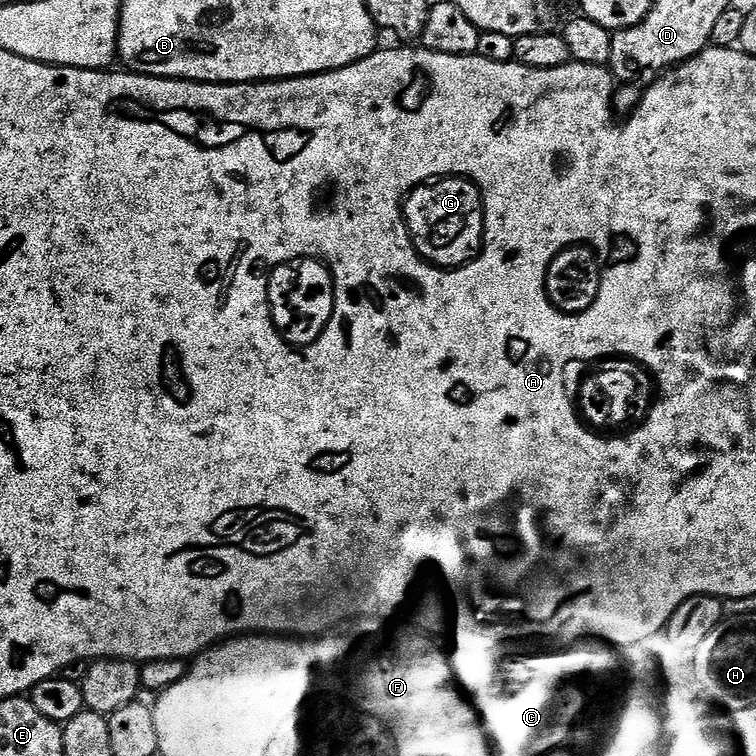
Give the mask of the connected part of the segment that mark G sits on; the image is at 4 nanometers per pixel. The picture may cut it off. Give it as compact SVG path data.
M434 174L408 191L402 201L402 211L406 230L414 238L411 248L421 260L435 264L444 276L468 272L470 262L488 252L488 196L484 196L484 184L476 176Z

